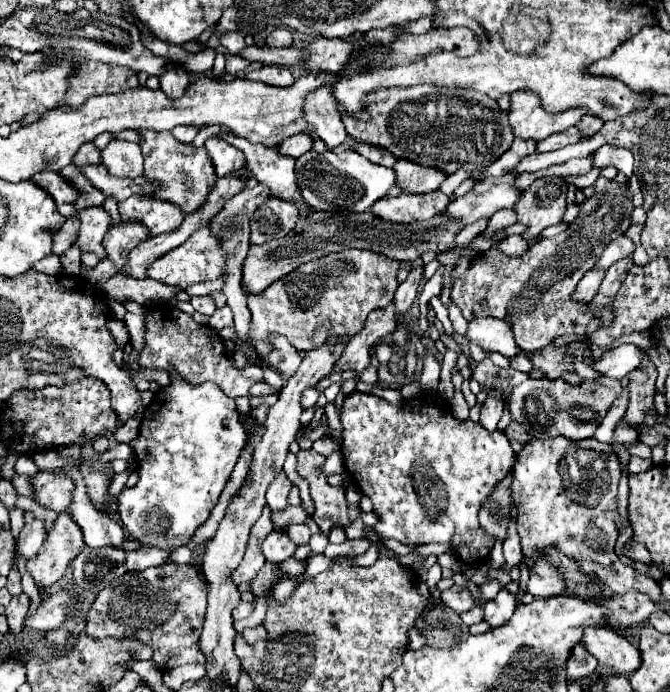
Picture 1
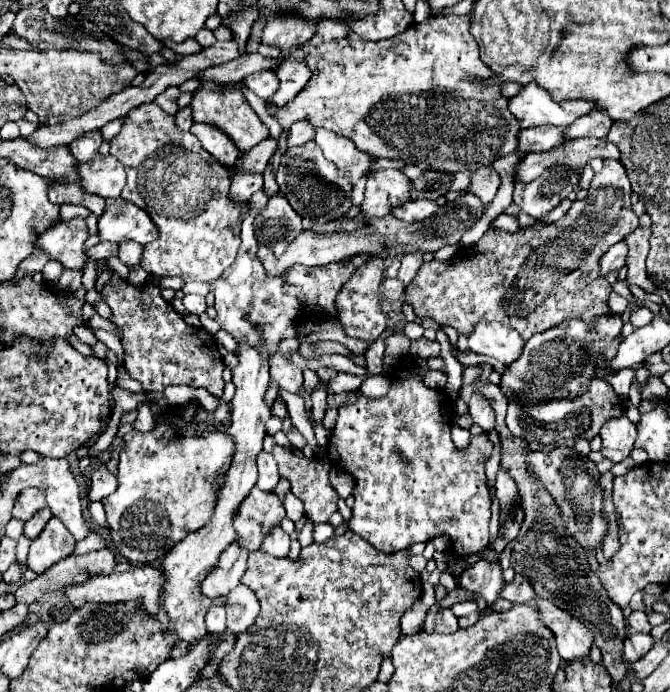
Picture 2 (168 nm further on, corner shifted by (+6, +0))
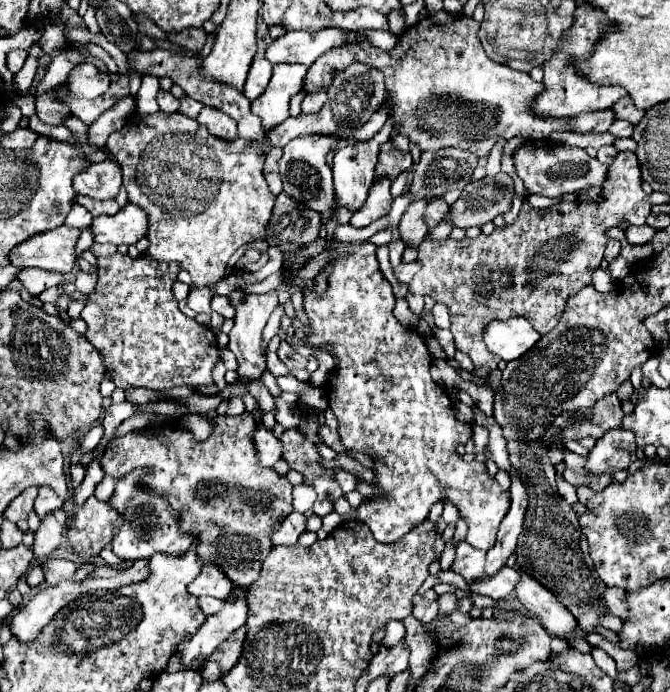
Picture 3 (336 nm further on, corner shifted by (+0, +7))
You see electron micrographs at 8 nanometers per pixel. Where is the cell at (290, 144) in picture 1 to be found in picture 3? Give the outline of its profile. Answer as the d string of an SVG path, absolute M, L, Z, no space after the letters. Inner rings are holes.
M306 93L304 101L302 101L302 115L310 115L310 113L318 113L318 109L322 109L322 105L326 103L326 93Z

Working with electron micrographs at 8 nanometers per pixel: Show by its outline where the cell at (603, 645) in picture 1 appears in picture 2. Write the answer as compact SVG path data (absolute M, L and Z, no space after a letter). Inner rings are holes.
M536 600L536 608L540 612L540 622L554 634L562 660L568 662L588 656L588 650L592 646L592 632L580 620L548 600Z

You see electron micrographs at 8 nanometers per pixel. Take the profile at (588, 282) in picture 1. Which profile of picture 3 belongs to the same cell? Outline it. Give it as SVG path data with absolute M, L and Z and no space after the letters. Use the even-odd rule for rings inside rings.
M640 225L640 227L628 227L626 229L626 241L630 245L642 245L642 243L648 243L654 235L654 229L648 227L648 225Z

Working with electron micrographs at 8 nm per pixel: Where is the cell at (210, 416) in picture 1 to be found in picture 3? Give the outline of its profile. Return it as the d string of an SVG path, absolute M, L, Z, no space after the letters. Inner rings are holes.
M134 469L116 481L114 495L110 503L122 517L122 525L114 531L112 551L128 561L150 559L154 553L186 553L196 537L188 533L180 533L180 513L168 505L162 495L150 495L150 491L142 485L142 479L150 475L150 469Z

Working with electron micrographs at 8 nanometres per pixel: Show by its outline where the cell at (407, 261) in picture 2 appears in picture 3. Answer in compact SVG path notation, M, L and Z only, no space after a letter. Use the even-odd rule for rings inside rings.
M426 199L414 201L406 213L400 219L400 237L404 241L406 247L414 247L418 249L418 245L424 241L424 237L428 235L428 225L424 223L422 215L424 215L424 207L426 207Z

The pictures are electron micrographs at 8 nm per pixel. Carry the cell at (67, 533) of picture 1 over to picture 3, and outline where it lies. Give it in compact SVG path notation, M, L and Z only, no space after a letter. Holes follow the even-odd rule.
M58 509L42 519L38 531L34 533L34 555L38 559L46 559L50 553L54 553L66 535L68 529L68 517L64 509Z

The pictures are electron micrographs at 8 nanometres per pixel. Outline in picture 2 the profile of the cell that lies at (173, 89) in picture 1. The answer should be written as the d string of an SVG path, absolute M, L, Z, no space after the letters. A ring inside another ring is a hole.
M170 86L170 88L166 88L162 94L158 94L154 102L156 102L164 112L168 112L168 114L174 116L174 114L178 112L178 104L176 104L178 96L180 96L180 90L178 90L176 86Z

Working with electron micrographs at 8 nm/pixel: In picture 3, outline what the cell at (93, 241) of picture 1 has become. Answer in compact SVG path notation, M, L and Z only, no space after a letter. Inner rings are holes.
M60 225L50 233L38 233L10 251L10 263L16 267L40 267L46 271L68 273L76 265L76 241L80 229Z

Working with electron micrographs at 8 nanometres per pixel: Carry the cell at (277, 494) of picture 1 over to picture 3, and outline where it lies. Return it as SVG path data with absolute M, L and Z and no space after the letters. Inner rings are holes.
M260 425L258 431L254 433L254 447L256 447L262 467L272 469L276 461L282 459L282 443L270 431L266 431L264 425Z

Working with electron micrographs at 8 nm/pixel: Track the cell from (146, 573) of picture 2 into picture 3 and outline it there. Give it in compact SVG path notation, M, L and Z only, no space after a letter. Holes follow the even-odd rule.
M44 559L42 567L46 571L46 583L58 585L58 581L76 581L78 575L78 563L66 561L66 559Z

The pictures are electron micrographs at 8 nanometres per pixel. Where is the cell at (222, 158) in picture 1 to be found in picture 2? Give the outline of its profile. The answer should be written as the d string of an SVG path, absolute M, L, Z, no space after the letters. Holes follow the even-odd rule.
M192 124L190 132L200 140L202 148L206 152L210 152L216 160L220 160L226 166L232 166L238 158L238 148L234 144L234 140L220 132L220 128L212 126L212 124Z

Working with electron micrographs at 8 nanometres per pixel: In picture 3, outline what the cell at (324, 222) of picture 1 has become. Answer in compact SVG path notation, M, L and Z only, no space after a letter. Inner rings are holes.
M498 173L496 177L484 177L480 181L472 181L462 189L460 199L450 205L444 221L450 221L452 227L468 229L482 227L486 221L492 221L496 215L506 213L510 209L510 201L514 195L514 181L506 173Z

